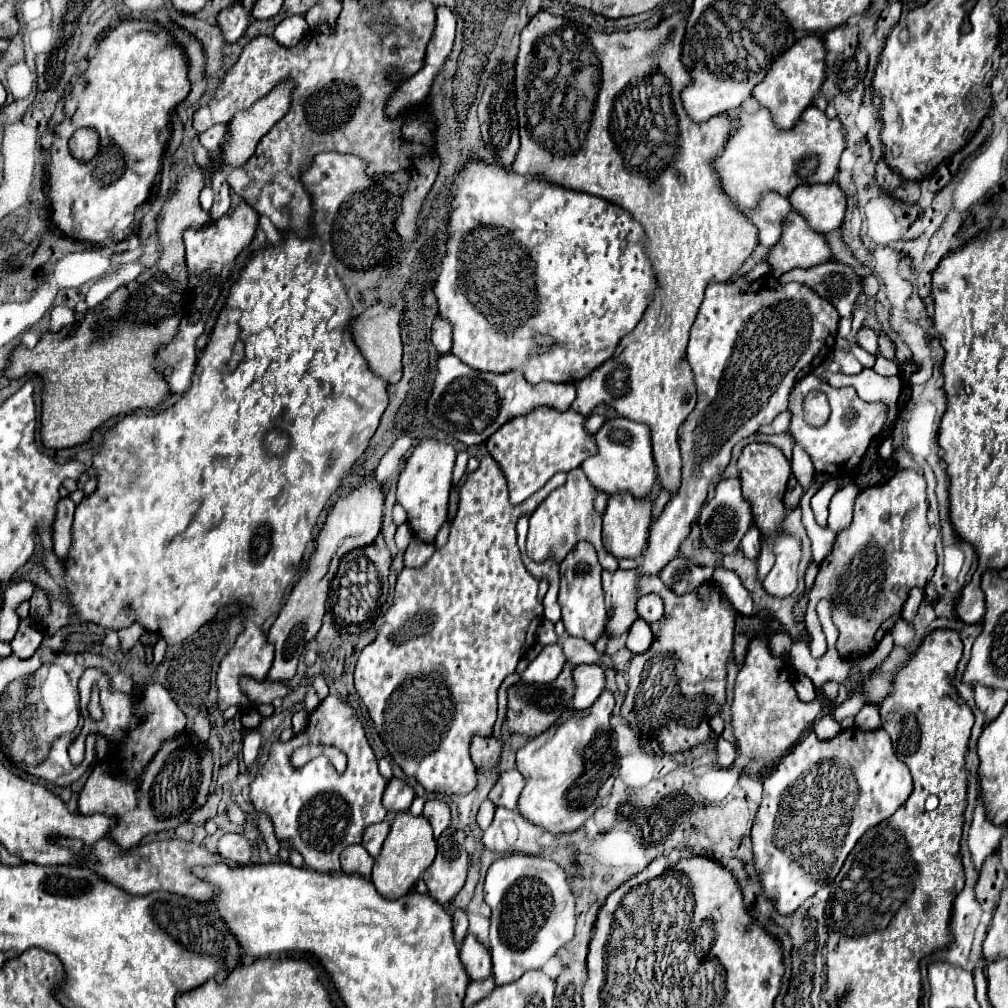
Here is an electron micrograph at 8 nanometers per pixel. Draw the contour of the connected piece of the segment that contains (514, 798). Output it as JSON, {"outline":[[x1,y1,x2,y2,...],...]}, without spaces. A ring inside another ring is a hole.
{"outline":[[519,770,501,772,499,780,495,782,495,786,489,792,489,800,495,806,503,806,507,810,515,810,523,786,525,786,525,780,523,780,523,774]]}

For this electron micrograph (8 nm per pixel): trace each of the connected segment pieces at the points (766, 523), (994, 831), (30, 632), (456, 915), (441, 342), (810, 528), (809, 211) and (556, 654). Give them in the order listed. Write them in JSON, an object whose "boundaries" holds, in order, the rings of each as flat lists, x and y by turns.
{"boundaries":[[[753,442,753,444,747,444,743,448,737,466,739,466,739,472,741,472,743,498,751,504,755,526,761,530,763,536,777,534,781,530,783,520,785,520,783,494,785,494,787,480,791,476,791,464,789,464,789,460,785,458,785,454,779,448,775,448,771,444]],[[979,798,977,808,975,808,975,816,973,816,973,824,969,830,969,850,971,850,971,856,975,862,975,870,979,870,983,860,997,850,999,840,1005,836,1005,832,1007,832,1007,824,995,826,987,818,983,798]],[[23,618,19,622,19,630,15,634,15,638,11,640,11,648,13,654,17,658,31,658,35,654,35,650,41,646,43,642,43,634,37,630,37,626,33,624,31,618]],[[453,906,453,930,455,930,455,942,457,946,461,946,465,934,467,934,467,914,461,908]],[[437,316,433,320,431,342,433,342,433,346,437,348,439,354,447,354,451,350,451,328,453,326,445,318,441,318,441,316]],[[813,482,813,488,809,492,803,494,801,498,801,510,803,510,803,524,807,528,807,534,811,538,811,546,813,546,813,562,821,564,825,560,825,556,831,552,833,542,835,542,835,532,831,528,823,528,815,522,811,508,809,508,809,500,811,496,819,490,819,482]],[[837,182,797,186,789,202,819,234,829,234,843,224,847,200]],[[559,644,545,646,541,650,541,654,525,668,525,672,521,674,521,680,525,684,553,682,559,676,563,664,565,664,565,654,563,654,561,646]]]}

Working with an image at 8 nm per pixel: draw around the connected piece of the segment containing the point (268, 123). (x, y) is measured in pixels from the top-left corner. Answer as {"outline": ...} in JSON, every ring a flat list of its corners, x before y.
{"outline":[[283,82,269,92,263,100,255,102,251,112,239,112,227,124,231,130,231,140,225,144,223,162,227,166,239,166,251,152,255,152,255,144,269,132,269,128,281,120,289,108,291,98,291,82]]}

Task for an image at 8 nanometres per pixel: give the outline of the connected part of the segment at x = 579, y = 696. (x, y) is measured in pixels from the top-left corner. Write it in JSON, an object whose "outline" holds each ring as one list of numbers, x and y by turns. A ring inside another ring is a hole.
{"outline":[[579,664,573,668,573,680,577,692,573,696,573,706,577,710,589,708,605,690,605,672,597,664]]}

